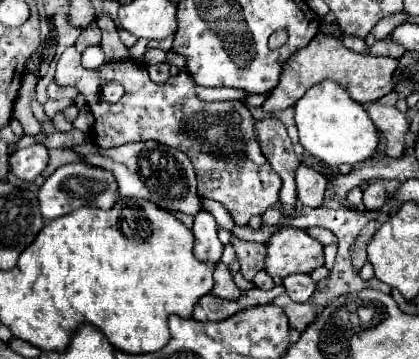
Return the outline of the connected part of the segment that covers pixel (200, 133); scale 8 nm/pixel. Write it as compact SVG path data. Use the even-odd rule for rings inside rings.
M70 46L62 52L58 64L56 64L56 82L60 86L74 86L80 92L82 90L94 90L90 96L86 96L86 104L90 112L94 114L94 142L102 148L114 148L128 142L140 142L140 140L156 140L166 146L182 150L194 164L194 170L198 174L198 196L200 198L212 198L220 202L232 216L236 226L246 226L252 216L260 216L264 210L272 208L278 202L278 194L282 188L282 180L276 172L272 172L272 166L268 166L266 158L260 152L260 146L256 142L254 132L254 118L248 112L244 102L204 102L194 92L194 80L180 72L178 76L172 76L166 84L154 84L148 78L148 70L142 68L138 62L122 60L122 62L106 62L98 72L90 72L81 65L81 53L75 46ZM102 80L114 80L120 82L126 90L120 102L108 104L100 98L100 82Z

